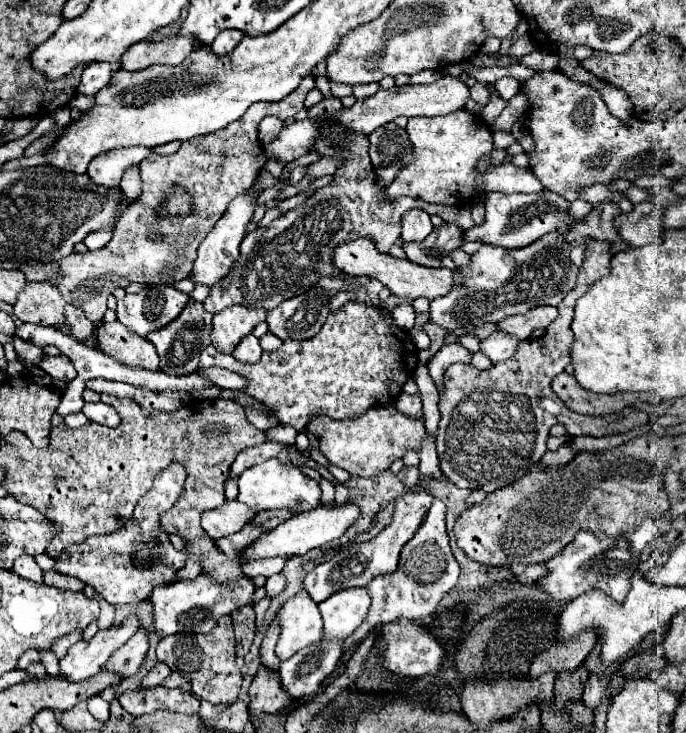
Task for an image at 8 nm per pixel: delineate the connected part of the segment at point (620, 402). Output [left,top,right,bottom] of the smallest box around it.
[552,372,654,416]

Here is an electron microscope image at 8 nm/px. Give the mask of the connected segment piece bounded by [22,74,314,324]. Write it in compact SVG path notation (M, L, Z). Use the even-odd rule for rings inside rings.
M306 76L300 86L290 92L284 100L276 104L252 104L242 120L206 136L196 136L178 148L172 156L150 154L144 158L140 166L142 174L142 194L136 198L118 218L114 226L112 240L96 250L84 254L70 254L58 262L22 266L22 272L28 282L42 282L42 278L52 278L60 294L68 304L82 308L86 318L98 324L104 316L104 306L108 296L132 282L140 284L174 284L186 276L190 276L190 268L194 264L196 248L206 238L210 228L222 218L230 200L250 188L264 168L266 156L258 142L258 124L264 116L276 116L283 122L292 118L304 108L306 94L314 88L314 76ZM178 184L190 196L192 214L178 218L168 216L160 218L156 210L170 198L172 186Z

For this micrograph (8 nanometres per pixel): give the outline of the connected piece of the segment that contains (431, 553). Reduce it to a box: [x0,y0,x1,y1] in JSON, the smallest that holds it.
[344,498,460,652]

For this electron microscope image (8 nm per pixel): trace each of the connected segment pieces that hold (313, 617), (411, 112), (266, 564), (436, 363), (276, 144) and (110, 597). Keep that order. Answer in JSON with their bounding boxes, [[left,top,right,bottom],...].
[[276,592,324,660],[338,76,470,134],[244,558,286,578],[428,342,472,384],[264,118,320,166],[54,464,186,604]]

